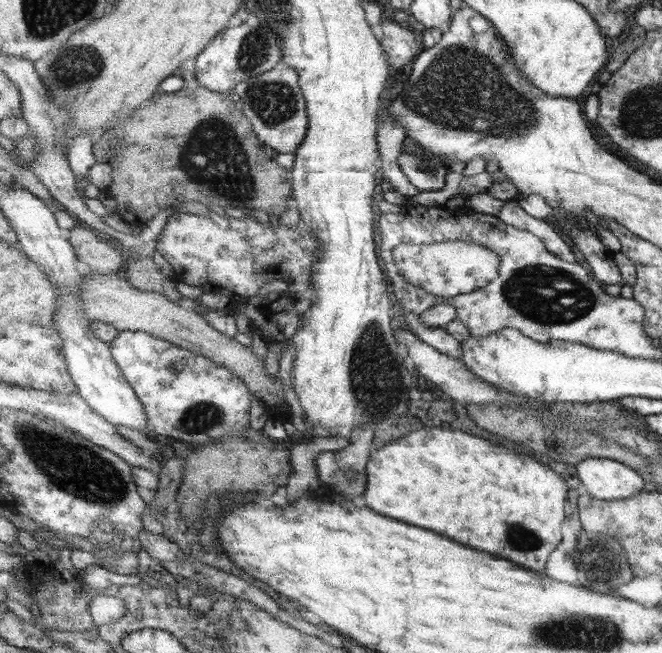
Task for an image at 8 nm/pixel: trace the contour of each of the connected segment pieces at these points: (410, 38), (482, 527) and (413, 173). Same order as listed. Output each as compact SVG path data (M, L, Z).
M383 22L381 24L385 36L379 38L386 52L387 60L393 72L403 70L415 56L424 50L421 35L407 24L397 22Z
M443 428L417 429L372 452L365 492L369 508L545 572L551 552L561 544L561 524L569 514L569 486L545 463L463 430Z
M423 150L415 154L401 153L398 166L419 191L439 192L445 188L449 167L440 156Z

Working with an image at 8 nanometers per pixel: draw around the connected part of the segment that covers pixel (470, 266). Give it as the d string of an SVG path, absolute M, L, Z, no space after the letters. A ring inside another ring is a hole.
M469 241L403 243L393 248L391 256L393 269L409 284L446 298L481 291L499 276L501 266L501 257L497 253Z

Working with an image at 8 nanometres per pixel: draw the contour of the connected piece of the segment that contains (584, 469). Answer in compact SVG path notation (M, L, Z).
M588 458L578 462L575 467L583 489L600 500L628 499L645 488L646 480L623 461Z

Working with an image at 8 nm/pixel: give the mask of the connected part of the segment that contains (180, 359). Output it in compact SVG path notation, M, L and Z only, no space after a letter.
M120 331L110 345L116 364L137 390L155 434L204 446L225 435L244 435L249 428L251 389L231 370L148 332Z

